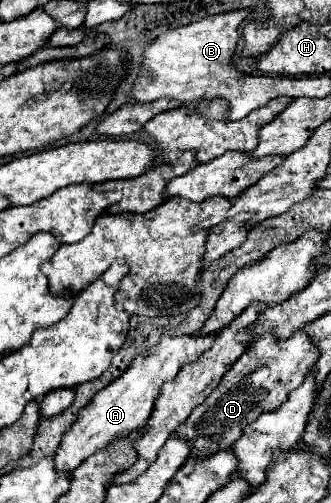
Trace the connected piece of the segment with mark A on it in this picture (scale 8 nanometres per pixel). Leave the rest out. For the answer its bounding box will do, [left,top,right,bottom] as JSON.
[56,332,218,470]

